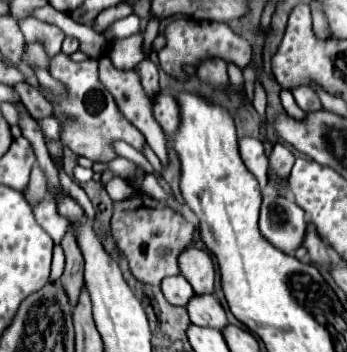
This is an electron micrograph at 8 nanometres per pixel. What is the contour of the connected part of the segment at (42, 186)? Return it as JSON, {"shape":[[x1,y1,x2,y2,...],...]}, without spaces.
{"shape":[[34,166,32,168,32,176,30,176,30,184,28,184,28,190,24,192,24,196,32,204,32,202,42,200,46,194,48,194,46,192,46,176,40,170,40,166]]}

